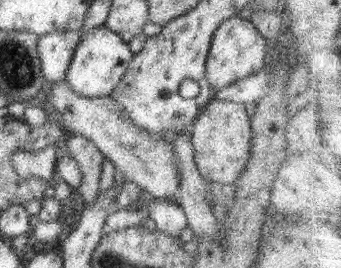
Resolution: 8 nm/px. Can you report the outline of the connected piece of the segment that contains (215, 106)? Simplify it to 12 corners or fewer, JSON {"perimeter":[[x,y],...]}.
{"perimeter":[[214,98],[191,130],[208,182],[233,184],[250,160],[245,103]]}

